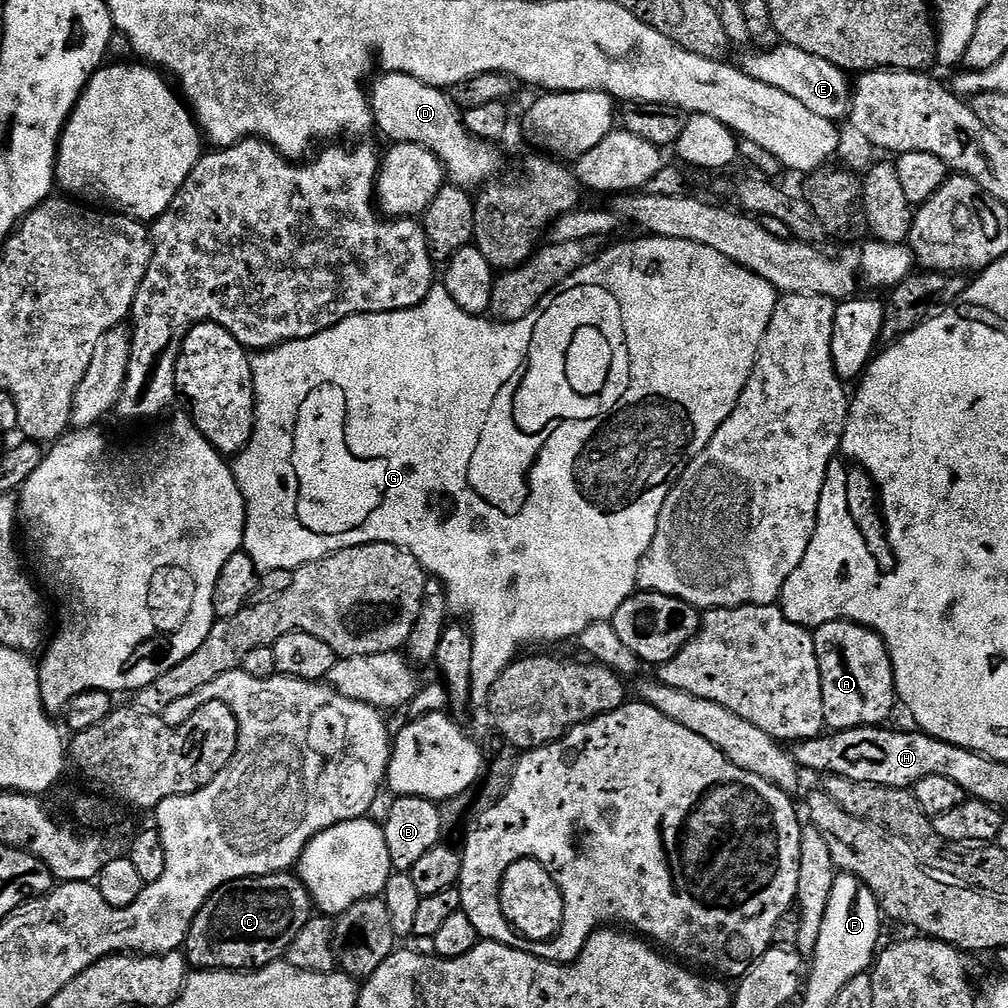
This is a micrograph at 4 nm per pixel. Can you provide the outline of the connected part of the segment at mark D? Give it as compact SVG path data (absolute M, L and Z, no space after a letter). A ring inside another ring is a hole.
M385 72L383 74L377 75L375 77L376 85L371 85L370 88L370 103L372 106L372 119L374 121L375 127L377 129L381 128L382 131L385 132L386 135L389 136L389 141L398 143L398 144L417 144L418 146L426 146L426 150L430 150L432 153L438 157L438 159L442 162L442 166L444 167L447 179L451 181L451 183L457 184L459 188L467 188L469 190L479 189L481 186L495 181L497 177L501 175L500 172L504 168L504 160L500 157L500 152L495 143L489 142L487 140L480 140L476 136L472 136L466 130L466 126L464 125L464 118L459 108L456 107L452 102L452 97L449 95L445 89L435 88L434 86L430 86L426 82L422 82L418 78L414 78L410 74L402 74L401 72Z

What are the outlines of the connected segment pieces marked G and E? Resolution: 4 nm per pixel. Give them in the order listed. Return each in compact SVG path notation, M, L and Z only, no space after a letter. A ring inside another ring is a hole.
M645 235L644 240L628 240L625 244L616 244L613 248L605 247L600 255L589 260L586 266L582 266L570 279L558 289L558 291L535 313L535 315L522 318L513 324L501 324L484 316L471 316L444 288L443 283L433 284L430 294L418 306L410 310L398 310L397 312L383 312L382 314L362 314L351 316L342 322L338 322L330 330L326 330L317 336L311 336L305 340L291 340L280 344L276 348L260 350L251 357L252 381L254 382L254 394L256 395L256 421L252 427L252 437L243 452L234 460L236 481L242 490L244 509L246 510L246 522L244 523L244 547L243 551L254 558L254 566L261 573L270 570L295 570L303 564L309 564L315 560L326 558L343 548L350 546L362 546L363 544L393 544L406 551L418 562L429 577L441 580L446 590L448 599L448 611L453 617L462 618L469 632L472 633L474 642L474 658L470 662L472 671L472 703L473 709L483 709L488 703L488 695L480 692L480 672L486 674L501 675L508 669L508 665L517 659L519 650L523 644L540 644L545 640L552 644L555 640L568 640L579 637L586 626L597 624L603 620L611 621L612 615L626 602L628 597L637 591L638 566L640 560L650 550L650 542L654 542L654 530L658 530L658 514L662 514L662 502L670 494L670 490L678 482L678 478L684 472L684 467L691 460L698 458L706 446L710 446L710 438L718 434L722 422L730 418L746 382L756 365L756 355L760 352L760 343L766 334L766 326L770 326L770 318L774 314L774 306L778 299L778 293L766 278L758 278L750 270L738 266L730 258L718 254L718 250L710 250L710 246L702 246L698 242L686 242L674 238L662 238L661 236Z
M781 43L779 48L745 52L748 53L744 56L742 70L752 80L764 82L766 86L774 86L774 90L782 90L790 94L790 98L798 98L798 102L802 102L806 110L827 120L840 122L843 116L845 119L849 115L852 102L849 73L826 62L826 58L806 54L806 50L798 50L786 43Z

